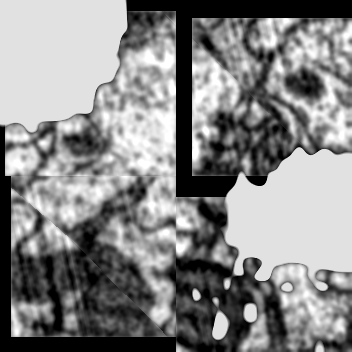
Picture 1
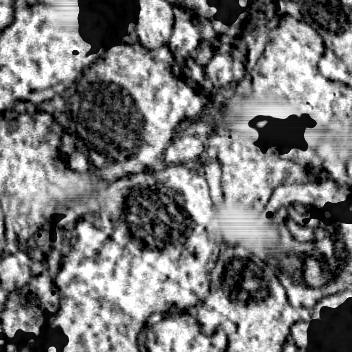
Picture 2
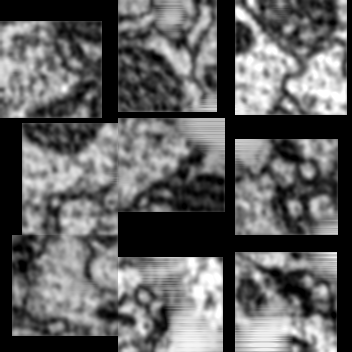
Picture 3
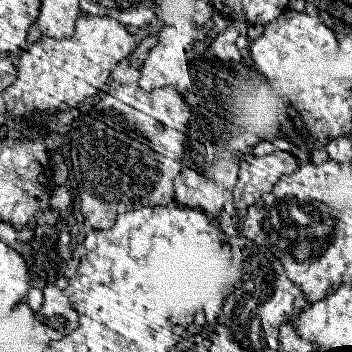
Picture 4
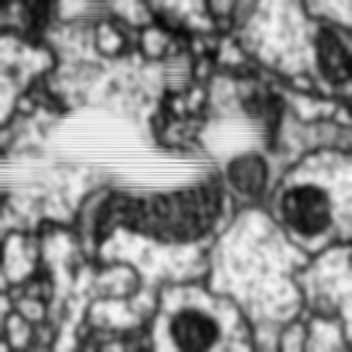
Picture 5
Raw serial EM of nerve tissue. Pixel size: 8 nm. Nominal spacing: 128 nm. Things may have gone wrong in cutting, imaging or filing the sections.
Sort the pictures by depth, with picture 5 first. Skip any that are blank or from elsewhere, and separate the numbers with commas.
5, 3, 2, 4, 1

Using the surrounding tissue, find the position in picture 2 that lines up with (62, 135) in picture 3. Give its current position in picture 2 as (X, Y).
(158, 247)

